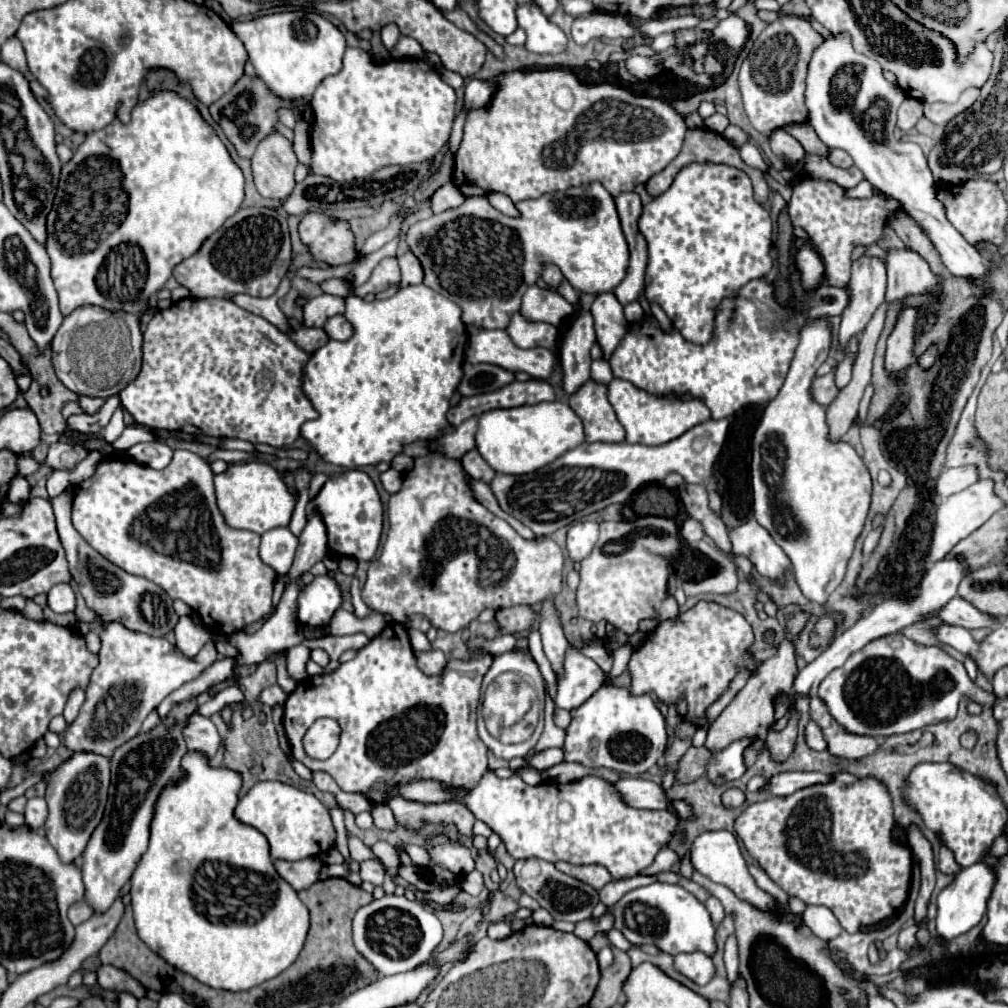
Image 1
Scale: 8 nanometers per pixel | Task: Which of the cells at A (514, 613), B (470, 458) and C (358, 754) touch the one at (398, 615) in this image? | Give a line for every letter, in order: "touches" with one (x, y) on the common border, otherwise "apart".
A: touches (513, 606)
B: touches (464, 467)
C: touches (399, 623)

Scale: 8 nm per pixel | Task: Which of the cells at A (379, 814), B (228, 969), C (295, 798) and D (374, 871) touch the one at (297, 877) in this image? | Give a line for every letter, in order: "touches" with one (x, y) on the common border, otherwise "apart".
A: apart
B: touches (284, 878)
C: touches (300, 859)
D: apart

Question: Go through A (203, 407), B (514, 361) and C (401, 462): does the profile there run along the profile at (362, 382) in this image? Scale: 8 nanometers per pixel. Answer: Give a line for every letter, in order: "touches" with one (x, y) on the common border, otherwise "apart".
A: touches (306, 398)
B: touches (465, 346)
C: touches (396, 456)

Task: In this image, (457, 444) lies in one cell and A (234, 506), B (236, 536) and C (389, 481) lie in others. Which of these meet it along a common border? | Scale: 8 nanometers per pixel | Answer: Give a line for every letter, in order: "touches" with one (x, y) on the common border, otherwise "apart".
A: apart
B: apart
C: apart

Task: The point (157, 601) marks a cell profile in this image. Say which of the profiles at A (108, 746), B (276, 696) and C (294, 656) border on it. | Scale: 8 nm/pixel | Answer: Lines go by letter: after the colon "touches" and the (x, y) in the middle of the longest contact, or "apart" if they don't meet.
A: touches (134, 630)
B: apart
C: apart

